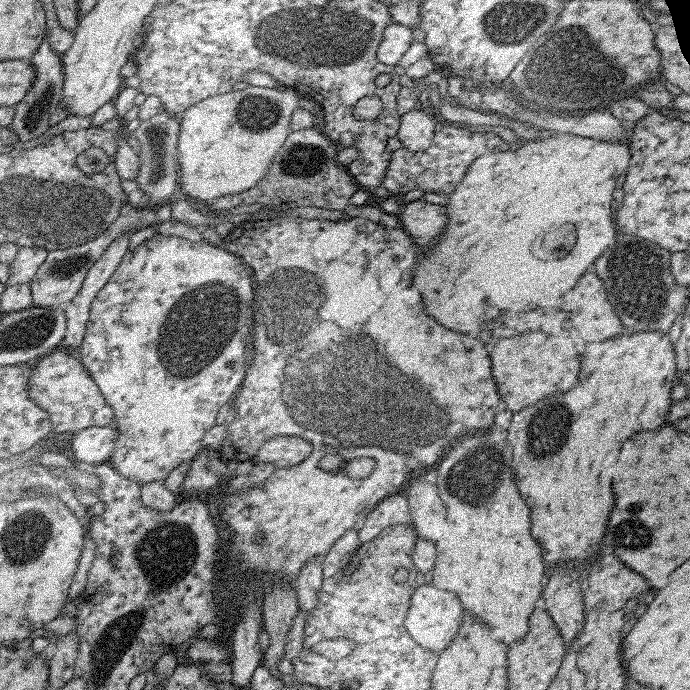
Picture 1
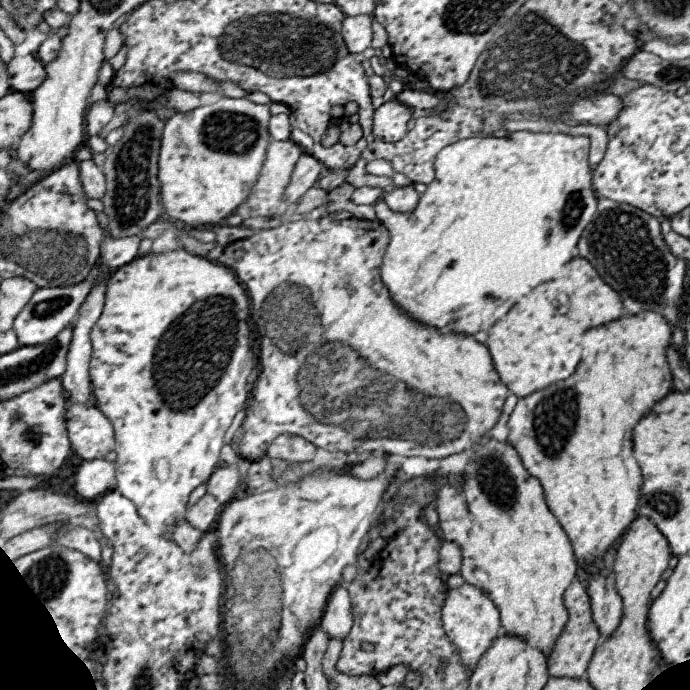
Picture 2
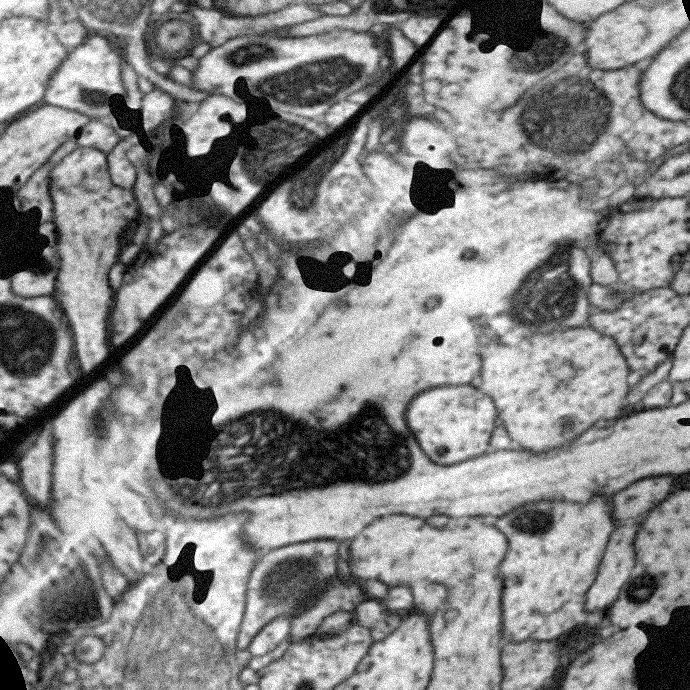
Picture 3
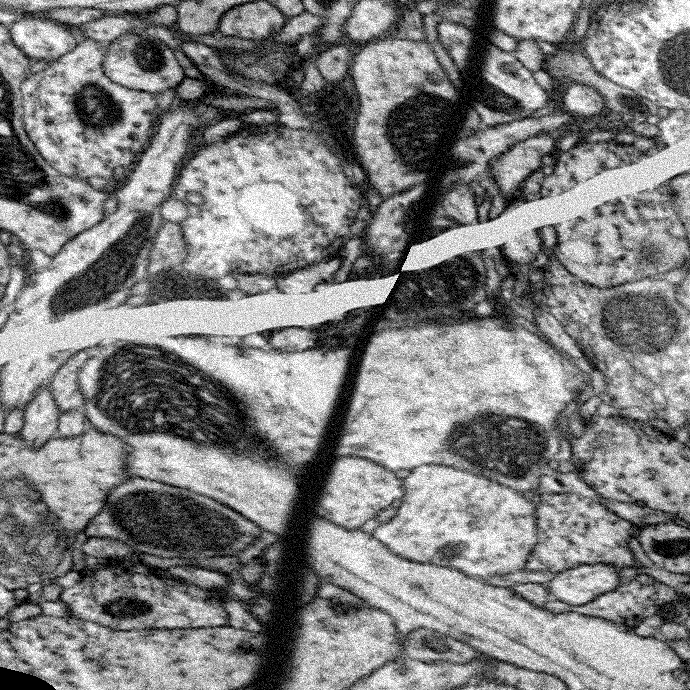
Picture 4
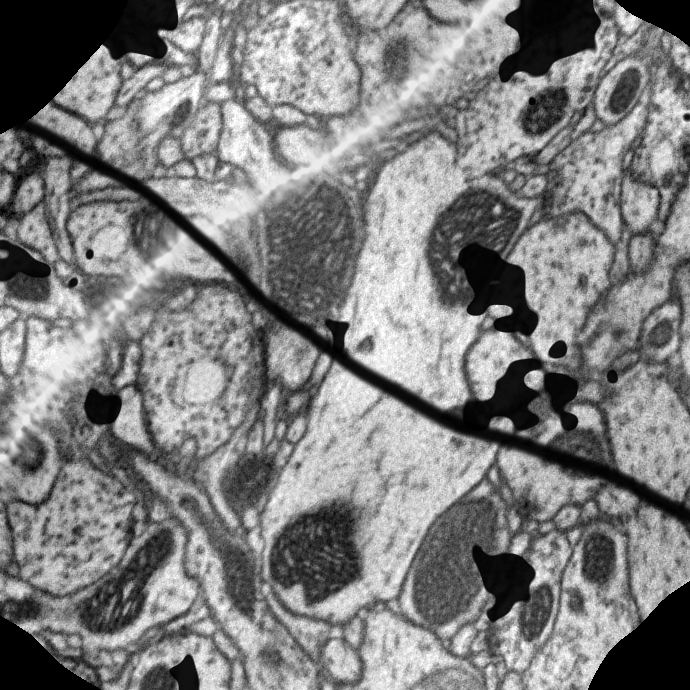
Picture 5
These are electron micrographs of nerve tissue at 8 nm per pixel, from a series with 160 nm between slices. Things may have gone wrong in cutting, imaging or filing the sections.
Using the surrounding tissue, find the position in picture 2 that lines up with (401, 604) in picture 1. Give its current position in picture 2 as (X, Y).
(432, 595)

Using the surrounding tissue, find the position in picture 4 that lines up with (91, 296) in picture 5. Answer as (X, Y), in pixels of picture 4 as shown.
(333, 78)

